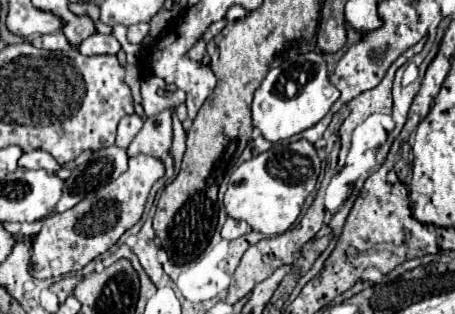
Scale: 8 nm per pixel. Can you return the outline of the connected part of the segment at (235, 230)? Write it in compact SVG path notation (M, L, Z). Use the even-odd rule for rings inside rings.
M228 217L220 233L222 233L222 237L224 237L224 239L228 239L228 241L232 241L232 239L238 239L238 237L242 237L242 235L246 235L248 231L250 231L250 227L246 225L246 221L236 221L236 219L232 219L232 217Z

